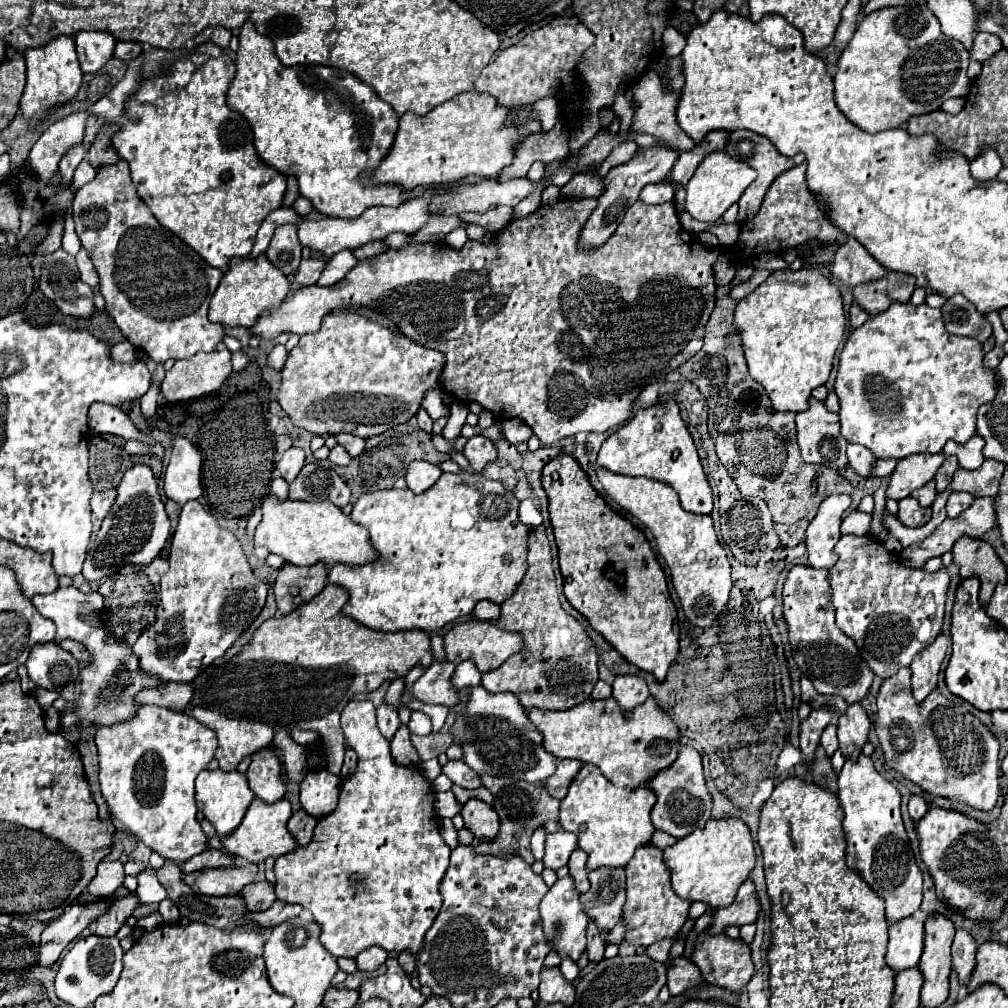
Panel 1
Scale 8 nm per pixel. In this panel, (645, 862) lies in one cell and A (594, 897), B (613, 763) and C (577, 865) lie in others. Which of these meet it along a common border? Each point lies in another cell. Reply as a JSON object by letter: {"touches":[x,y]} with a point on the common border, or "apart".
{"A":{"touches":[625,894]},"B":"apart","C":"apart"}

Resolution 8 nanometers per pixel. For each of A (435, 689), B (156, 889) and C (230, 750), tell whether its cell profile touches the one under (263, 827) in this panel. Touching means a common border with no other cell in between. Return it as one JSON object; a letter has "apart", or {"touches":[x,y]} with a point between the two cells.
{"A":"apart","B":"apart","C":"apart"}

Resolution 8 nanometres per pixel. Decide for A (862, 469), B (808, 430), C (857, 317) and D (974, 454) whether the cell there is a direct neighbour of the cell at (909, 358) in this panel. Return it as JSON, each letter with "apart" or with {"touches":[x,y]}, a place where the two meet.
{"A":{"touches":[865,447]},"B":{"touches":[839,429]},"C":{"touches":[863,323]},"D":{"touches":[956,441]}}

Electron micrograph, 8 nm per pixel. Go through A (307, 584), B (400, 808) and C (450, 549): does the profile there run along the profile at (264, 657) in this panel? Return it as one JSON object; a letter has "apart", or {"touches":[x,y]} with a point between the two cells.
{"A":{"touches":[303,603]},"B":{"touches":[340,722]},"C":{"touches":[366,625]}}

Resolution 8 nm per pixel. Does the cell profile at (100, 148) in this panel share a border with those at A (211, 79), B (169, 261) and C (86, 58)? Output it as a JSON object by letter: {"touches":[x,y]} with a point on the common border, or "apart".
{"A":{"touches":[112,142]},"B":{"touches":[108,164]},"C":"apart"}

